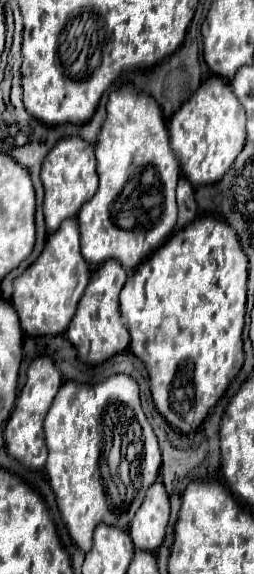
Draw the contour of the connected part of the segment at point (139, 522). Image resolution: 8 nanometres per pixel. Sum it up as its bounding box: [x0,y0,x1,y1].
[130,481,170,553]

